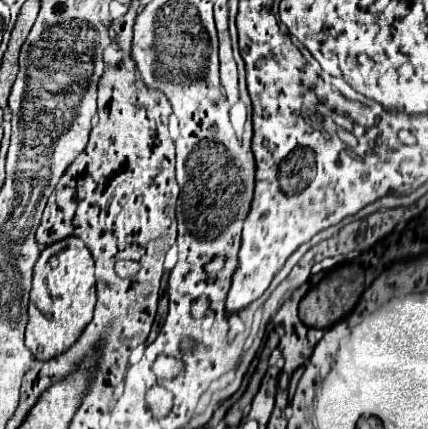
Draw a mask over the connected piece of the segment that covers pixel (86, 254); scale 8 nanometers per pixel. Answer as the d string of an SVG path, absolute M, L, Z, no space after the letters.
M66 237L48 245L34 265L34 281L28 303L26 347L34 359L46 361L66 353L82 335L82 329L92 321L96 305L94 261L86 245L78 237Z

